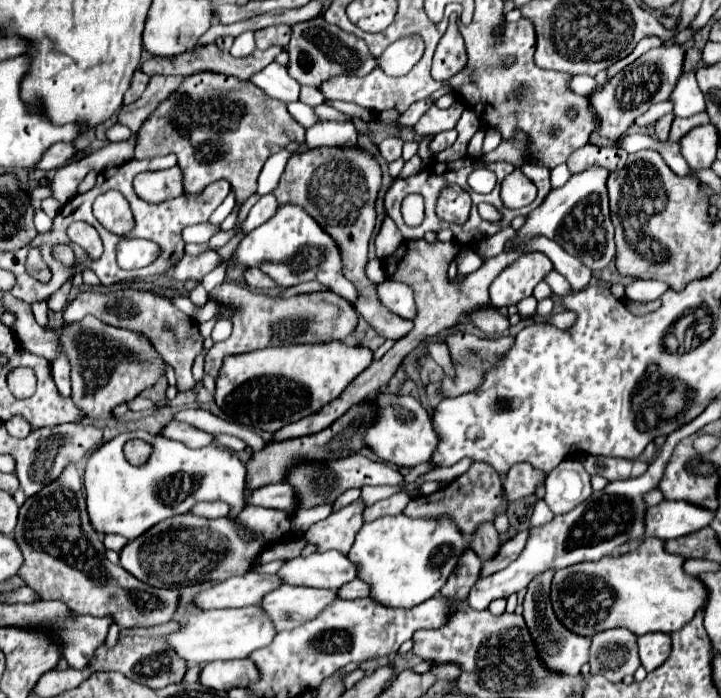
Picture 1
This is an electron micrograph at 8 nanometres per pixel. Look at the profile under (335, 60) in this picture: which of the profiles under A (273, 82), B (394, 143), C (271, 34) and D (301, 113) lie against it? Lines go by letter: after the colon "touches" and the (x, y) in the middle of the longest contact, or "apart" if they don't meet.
A: touches (292, 77)
B: apart
C: touches (289, 39)
D: apart

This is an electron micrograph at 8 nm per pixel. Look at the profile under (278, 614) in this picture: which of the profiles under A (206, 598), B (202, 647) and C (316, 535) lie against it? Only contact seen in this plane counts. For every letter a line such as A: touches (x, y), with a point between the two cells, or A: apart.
A: touches (270, 592)
B: touches (270, 618)
C: apart

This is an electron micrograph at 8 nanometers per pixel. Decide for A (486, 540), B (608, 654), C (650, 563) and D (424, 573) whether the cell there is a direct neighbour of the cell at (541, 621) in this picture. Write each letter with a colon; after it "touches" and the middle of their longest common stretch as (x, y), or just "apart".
A: apart
B: touches (588, 650)
C: touches (556, 614)
D: apart

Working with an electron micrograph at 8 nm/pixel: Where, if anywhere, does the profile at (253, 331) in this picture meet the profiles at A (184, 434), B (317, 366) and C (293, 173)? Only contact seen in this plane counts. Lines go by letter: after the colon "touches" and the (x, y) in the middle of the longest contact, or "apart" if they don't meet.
A: apart
B: touches (277, 347)
C: touches (355, 310)

